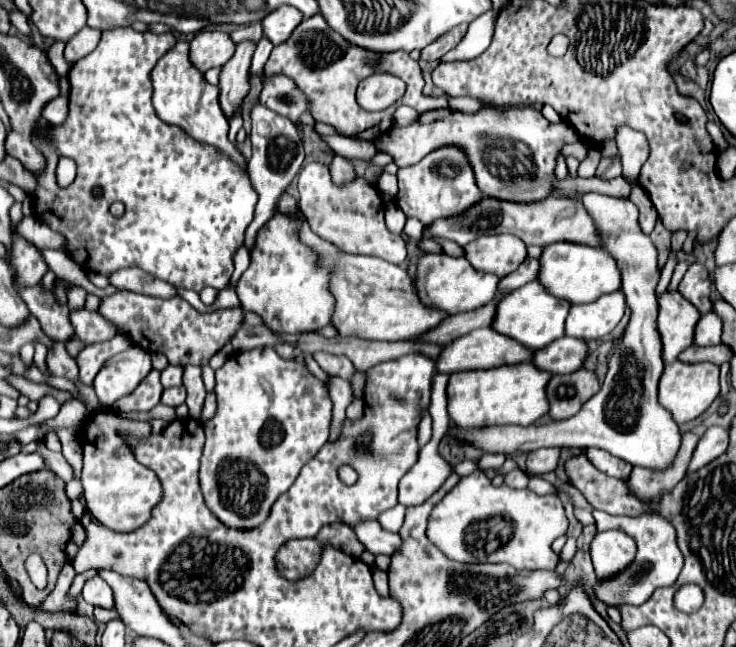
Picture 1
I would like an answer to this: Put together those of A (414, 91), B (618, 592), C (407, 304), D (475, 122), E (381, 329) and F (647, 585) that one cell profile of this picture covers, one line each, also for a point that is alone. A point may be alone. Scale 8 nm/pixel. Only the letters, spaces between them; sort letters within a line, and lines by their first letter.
A
B F
C E
D

